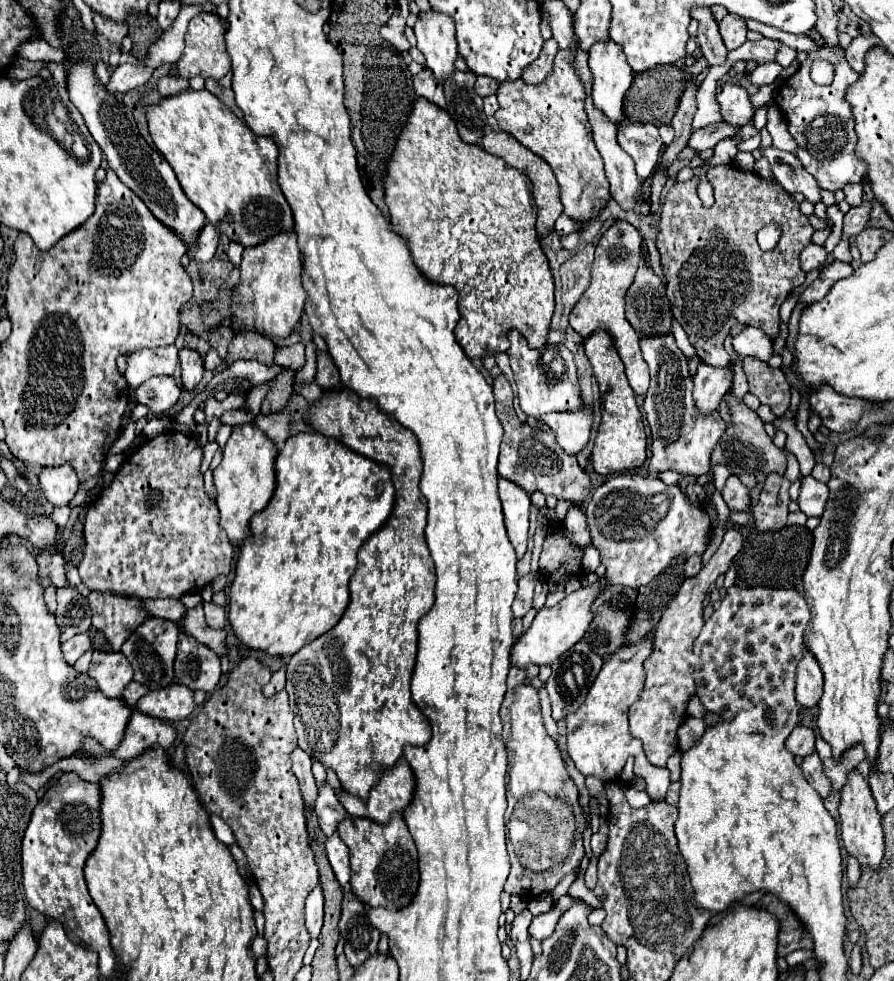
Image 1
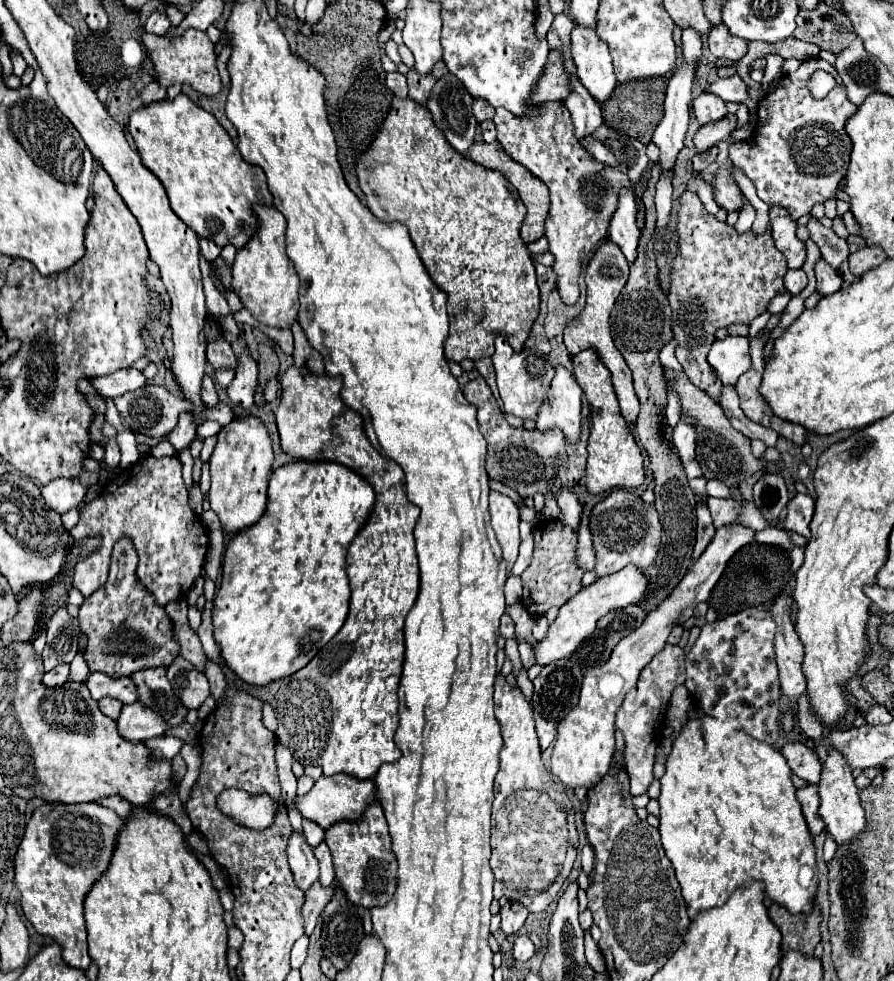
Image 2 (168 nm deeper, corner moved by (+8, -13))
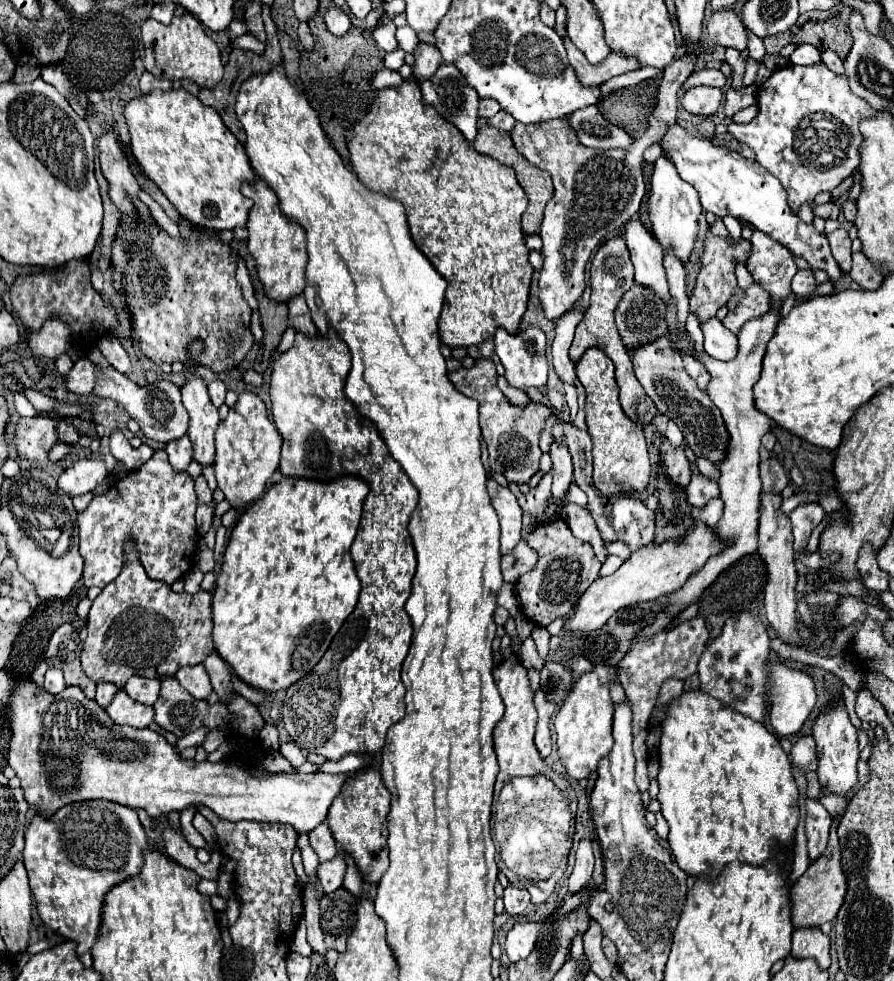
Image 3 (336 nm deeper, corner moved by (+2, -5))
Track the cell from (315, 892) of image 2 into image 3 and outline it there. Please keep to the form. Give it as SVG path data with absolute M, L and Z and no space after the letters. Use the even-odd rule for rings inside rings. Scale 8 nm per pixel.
M336 855L328 863L320 863L318 879L320 879L320 885L322 885L324 893L332 893L332 891L342 887L344 871L346 871L346 861L344 861L342 855Z

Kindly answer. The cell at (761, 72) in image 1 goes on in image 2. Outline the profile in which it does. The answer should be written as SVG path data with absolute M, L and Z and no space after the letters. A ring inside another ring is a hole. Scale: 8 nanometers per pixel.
M732 75L728 79L716 79L710 87L710 93L718 95L724 101L734 101L734 103L742 103L750 109L750 113L754 113L758 109L758 101L754 101L748 93L748 85L744 83L744 79L740 75Z

